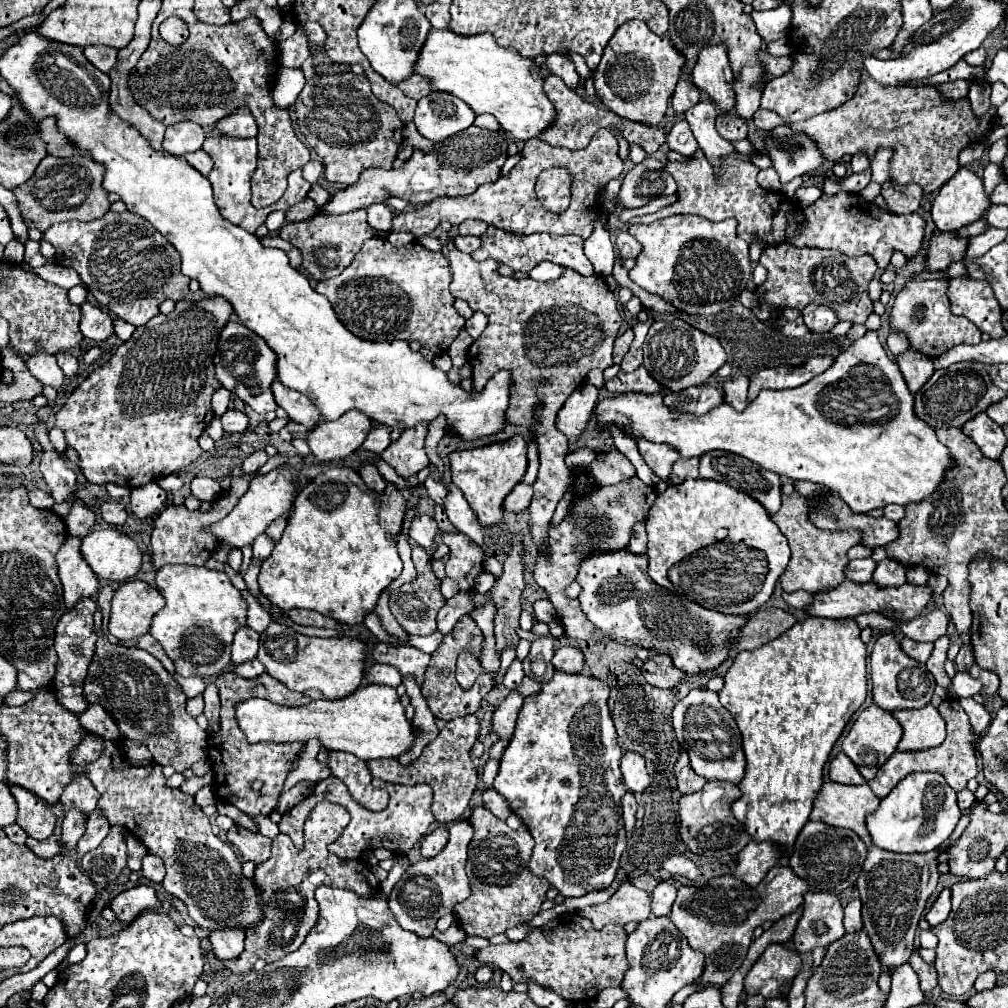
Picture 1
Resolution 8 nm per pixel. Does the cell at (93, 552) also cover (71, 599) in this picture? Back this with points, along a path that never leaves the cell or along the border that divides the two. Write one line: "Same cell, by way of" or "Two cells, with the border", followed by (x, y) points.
Two cells, with the border (83, 538), (81, 545), (82, 556), (101, 581)

